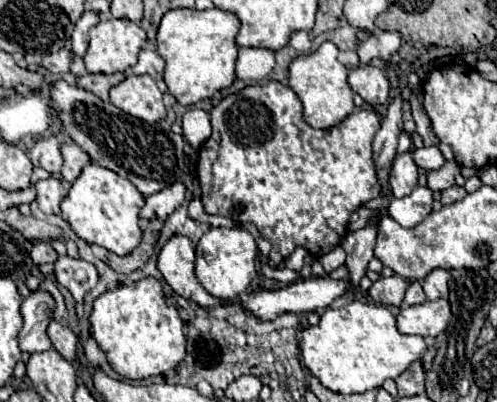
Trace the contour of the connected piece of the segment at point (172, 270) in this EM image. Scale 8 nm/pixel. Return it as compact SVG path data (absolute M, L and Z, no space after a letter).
M173 235L157 255L157 269L171 285L171 289L181 297L191 299L201 307L215 307L225 303L203 289L193 273L193 261L195 245L191 243L191 239L185 235Z

